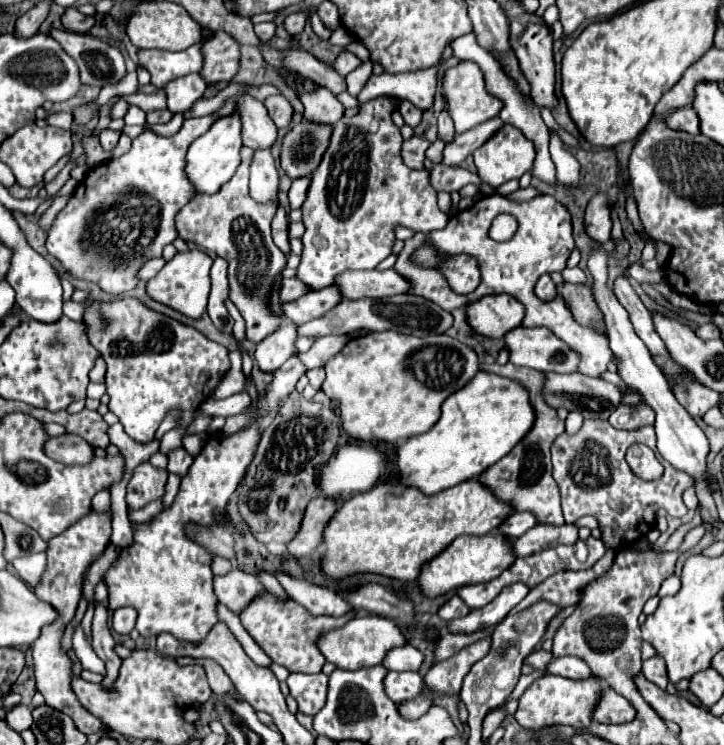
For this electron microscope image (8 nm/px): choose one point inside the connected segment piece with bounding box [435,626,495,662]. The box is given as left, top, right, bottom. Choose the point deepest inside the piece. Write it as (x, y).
(450, 644)

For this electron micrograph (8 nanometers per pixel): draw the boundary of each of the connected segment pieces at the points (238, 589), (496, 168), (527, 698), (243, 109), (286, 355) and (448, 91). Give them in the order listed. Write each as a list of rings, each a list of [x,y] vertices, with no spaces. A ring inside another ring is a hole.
[[[231,570],[225,576],[215,576],[215,594],[221,604],[225,604],[237,616],[261,594],[265,594],[265,586],[251,574],[241,570]]]
[[[505,124],[481,148],[477,148],[473,156],[479,178],[493,188],[499,188],[507,180],[521,178],[533,168],[535,148],[517,128]]]
[[[549,674],[535,680],[519,698],[519,708],[513,714],[523,728],[543,728],[543,726],[573,726],[587,728],[591,724],[591,712],[597,702],[597,692],[601,690],[601,680],[569,680],[565,676]]]
[[[241,94],[235,100],[231,114],[239,114],[241,118],[241,136],[245,146],[253,150],[271,148],[277,138],[277,126],[269,118],[263,102],[259,102],[251,94]]]
[[[287,324],[269,334],[261,344],[257,344],[255,360],[263,372],[275,372],[283,362],[287,362],[295,352],[297,342],[297,324]]]
[[[465,60],[459,66],[455,66],[453,70],[447,70],[443,74],[443,96],[445,96],[445,104],[449,106],[449,116],[455,122],[455,132],[457,134],[489,120],[489,118],[495,118],[501,110],[501,102],[485,90],[483,74],[477,68],[477,64],[471,62],[471,60]]]

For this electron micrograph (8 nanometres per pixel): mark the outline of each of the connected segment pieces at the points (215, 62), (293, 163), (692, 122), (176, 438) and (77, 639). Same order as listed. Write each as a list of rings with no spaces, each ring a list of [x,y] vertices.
[[[213,34],[201,49],[203,67],[200,75],[208,83],[230,82],[239,70],[239,44],[229,34]]]
[[[301,120],[291,126],[281,144],[281,168],[291,180],[309,178],[321,164],[323,154],[331,144],[333,126]]]
[[[683,108],[683,110],[675,110],[669,118],[667,118],[667,124],[673,128],[673,130],[683,130],[683,132],[689,132],[689,134],[699,134],[699,116],[693,108]]]
[[[187,426],[177,428],[177,430],[169,430],[169,432],[161,438],[161,452],[163,452],[163,454],[167,454],[169,450],[181,446],[181,438],[185,436],[185,428],[187,428]]]
[[[77,626],[75,634],[73,634],[73,650],[75,650],[75,654],[77,654],[77,658],[79,658],[79,662],[81,662],[81,666],[85,670],[99,672],[101,676],[107,674],[103,660],[95,654],[95,650],[93,650],[91,642],[87,640],[87,636],[85,636],[85,632],[83,632],[81,626]]]

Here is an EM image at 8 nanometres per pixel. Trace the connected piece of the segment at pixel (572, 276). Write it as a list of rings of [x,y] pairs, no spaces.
[[[565,268],[561,274],[563,274],[565,282],[573,282],[573,284],[587,282],[587,274],[581,268]]]

